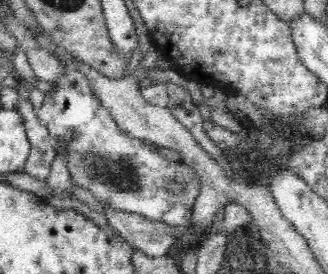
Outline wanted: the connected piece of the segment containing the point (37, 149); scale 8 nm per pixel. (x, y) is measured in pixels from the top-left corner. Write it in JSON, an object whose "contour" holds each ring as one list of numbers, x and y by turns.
{"contour":[[30,99,18,101,16,109,21,112,25,121,30,142,30,151,23,171,40,181,45,181,57,156,54,143,49,138,48,128,39,122]]}

